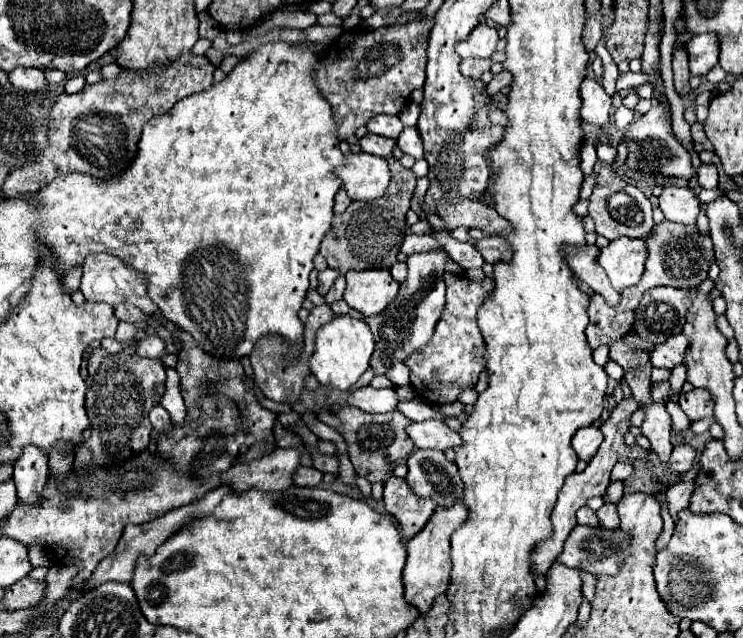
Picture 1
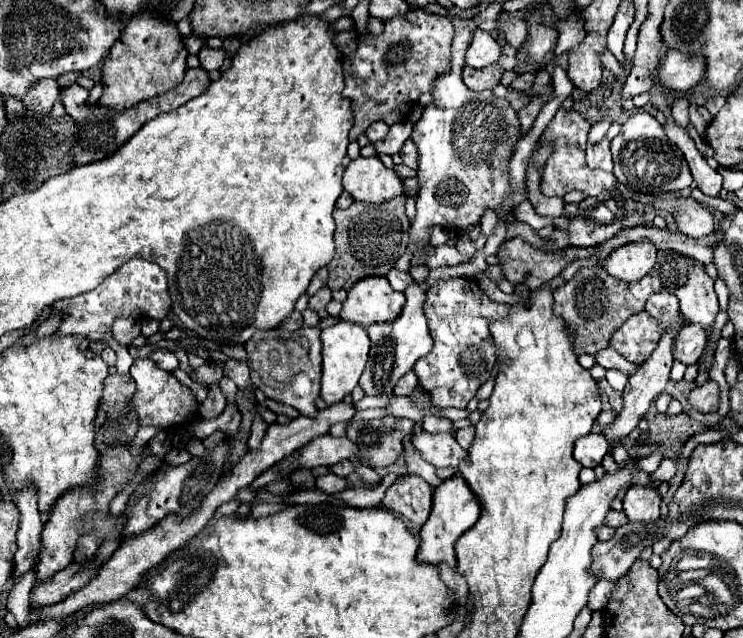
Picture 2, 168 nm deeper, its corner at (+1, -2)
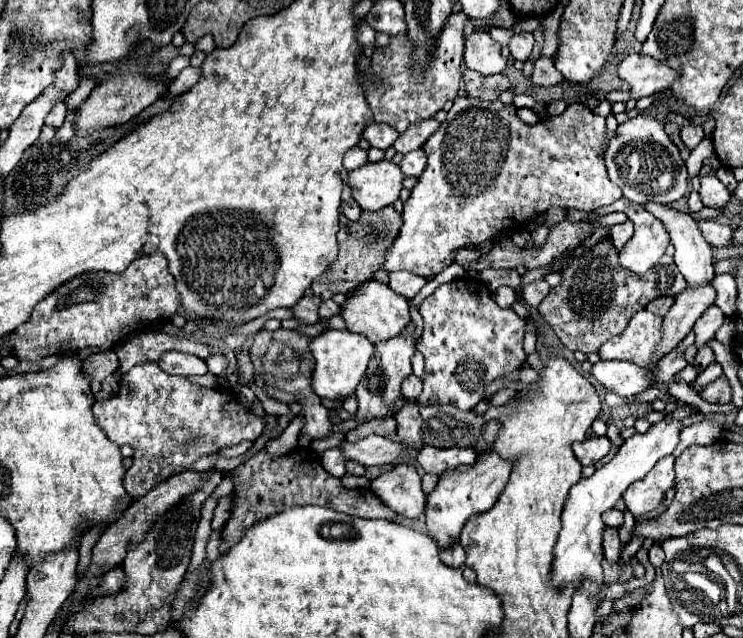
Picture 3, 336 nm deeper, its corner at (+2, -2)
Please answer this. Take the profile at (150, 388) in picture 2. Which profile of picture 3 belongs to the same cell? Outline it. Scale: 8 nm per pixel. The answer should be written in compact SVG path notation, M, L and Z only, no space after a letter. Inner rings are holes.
M141 362L133 366L127 374L123 374L119 392L105 402L95 402L93 416L97 420L97 426L101 426L111 442L129 444L135 450L133 464L123 478L123 486L133 496L133 500L143 498L151 488L167 480L171 474L183 472L197 458L209 452L219 452L221 448L235 446L243 440L257 440L265 430L265 420L255 416L249 408L241 406L235 400L235 394L227 392L225 388L213 390L197 386L187 380L187 377L165 374L157 362Z

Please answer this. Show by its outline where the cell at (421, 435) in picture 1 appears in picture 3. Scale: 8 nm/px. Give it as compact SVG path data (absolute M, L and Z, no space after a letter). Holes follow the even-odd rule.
M423 446L417 456L417 462L421 464L421 468L431 474L443 474L449 468L457 468L461 464L473 464L475 460L477 460L477 454L471 448Z

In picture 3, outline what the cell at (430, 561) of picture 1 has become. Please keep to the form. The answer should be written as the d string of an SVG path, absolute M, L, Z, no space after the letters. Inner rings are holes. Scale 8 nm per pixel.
M479 454L477 462L473 466L459 466L453 470L445 470L435 486L435 490L427 496L427 530L429 536L437 540L441 548L449 548L455 542L459 542L459 534L465 526L465 522L473 514L487 512L499 498L507 478L511 472L511 462L503 460L497 454Z

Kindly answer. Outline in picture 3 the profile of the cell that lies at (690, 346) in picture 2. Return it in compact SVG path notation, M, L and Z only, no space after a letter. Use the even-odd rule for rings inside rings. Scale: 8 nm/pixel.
M709 306L701 318L695 322L693 326L693 332L695 332L695 346L701 348L705 346L709 340L715 338L715 332L719 330L719 326L723 324L725 320L725 314L717 308L717 306Z

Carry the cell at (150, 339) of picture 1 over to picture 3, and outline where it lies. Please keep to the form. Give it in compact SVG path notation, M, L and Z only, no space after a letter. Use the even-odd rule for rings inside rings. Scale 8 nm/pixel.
M165 352L159 358L159 366L167 374L179 374L179 376L207 374L205 360L189 356L189 354L183 354L183 352Z

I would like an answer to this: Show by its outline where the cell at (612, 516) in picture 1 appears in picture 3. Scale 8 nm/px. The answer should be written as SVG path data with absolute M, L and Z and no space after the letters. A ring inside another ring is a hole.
M607 510L605 514L603 514L603 522L605 522L605 526L613 526L613 528L619 528L621 524L623 524L623 512L621 510Z

